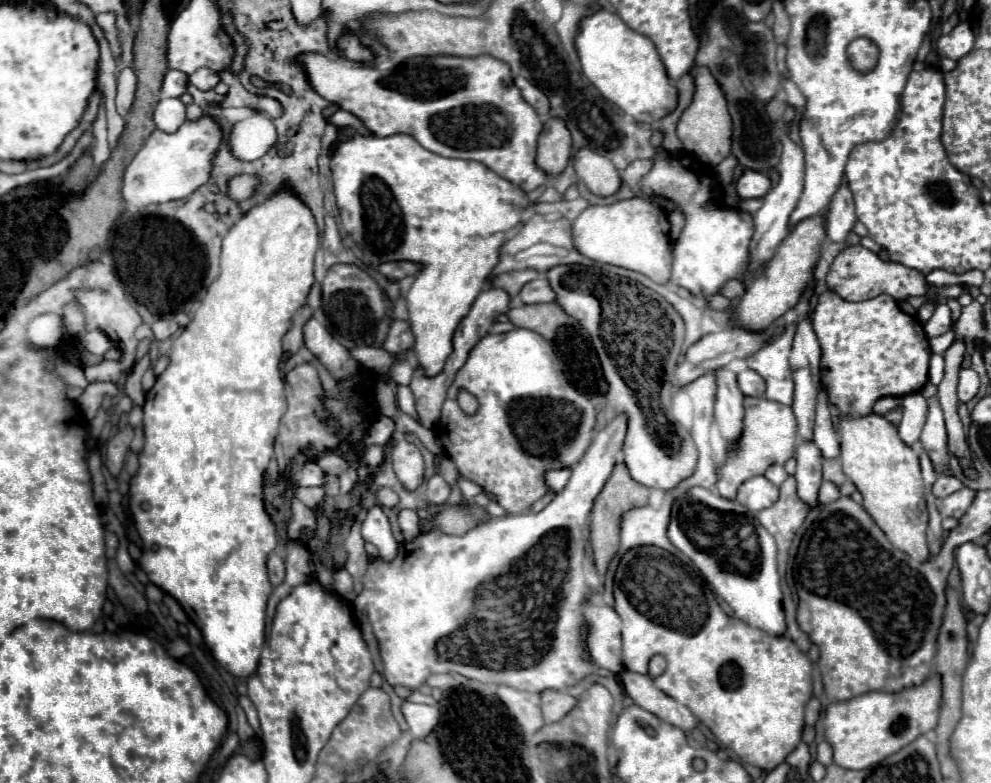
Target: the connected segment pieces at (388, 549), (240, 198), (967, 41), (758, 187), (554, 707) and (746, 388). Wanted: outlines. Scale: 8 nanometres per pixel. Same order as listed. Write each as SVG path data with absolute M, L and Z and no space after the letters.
M373 506L367 512L367 518L361 524L361 536L365 542L371 542L379 548L379 556L383 560L393 560L393 556L397 554L397 540L393 538L391 526L387 516L383 514L381 506Z
M237 174L231 176L227 182L227 196L233 202L245 202L249 200L259 188L259 178L255 174Z
M959 22L949 34L937 40L937 52L939 56L959 60L973 50L973 44L975 44L975 34L971 26L967 22Z
M745 170L735 184L735 190L741 198L763 198L769 192L769 188L771 188L769 178L755 170Z
M545 690L541 694L541 710L543 710L545 724L559 722L561 718L565 718L575 708L575 704L577 704L577 698L569 696L567 692Z
M743 370L737 374L739 388L745 396L763 396L765 394L765 380L755 370Z

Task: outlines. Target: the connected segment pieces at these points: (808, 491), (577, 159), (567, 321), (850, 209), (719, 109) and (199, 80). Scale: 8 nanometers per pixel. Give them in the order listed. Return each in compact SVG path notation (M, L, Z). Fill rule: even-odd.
M801 440L795 450L795 458L797 458L795 480L797 480L799 498L811 506L817 506L817 490L823 482L823 478L821 478L821 468L823 468L821 452L813 440Z
M589 148L577 150L577 154L573 156L573 168L587 184L587 188L597 196L615 194L621 184L621 178L611 160Z
M557 302L549 304L531 304L531 306L517 306L507 312L507 318L517 328L527 328L533 332L539 332L545 338L555 338L557 330L561 326L575 324L571 316L567 316Z
M843 182L839 186L839 190L833 194L833 198L825 210L827 238L831 242L837 242L837 244L847 242L847 236L853 230L855 222L857 222L857 216L855 216L853 196L851 196L847 184Z
M693 66L689 74L695 82L695 94L677 122L677 136L689 154L697 156L697 160L703 164L717 166L723 158L729 156L731 148L731 118L727 112L727 102L719 84L705 66Z
M199 68L189 76L189 82L193 86L197 86L199 90L211 90L211 88L215 88L215 84L219 80L221 80L219 74L215 70L211 70L211 68Z

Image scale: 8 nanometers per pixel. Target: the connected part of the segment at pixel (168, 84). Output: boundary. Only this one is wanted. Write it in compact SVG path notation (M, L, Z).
M167 70L165 78L163 78L163 86L161 86L161 94L163 96L181 96L187 90L187 74L179 72L179 70Z

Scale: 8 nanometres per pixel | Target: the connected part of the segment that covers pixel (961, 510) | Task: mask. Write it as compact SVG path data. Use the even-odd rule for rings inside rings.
M965 486L965 488L961 488L941 500L941 514L961 518L967 512L967 508L971 506L973 498L975 498L975 490Z

